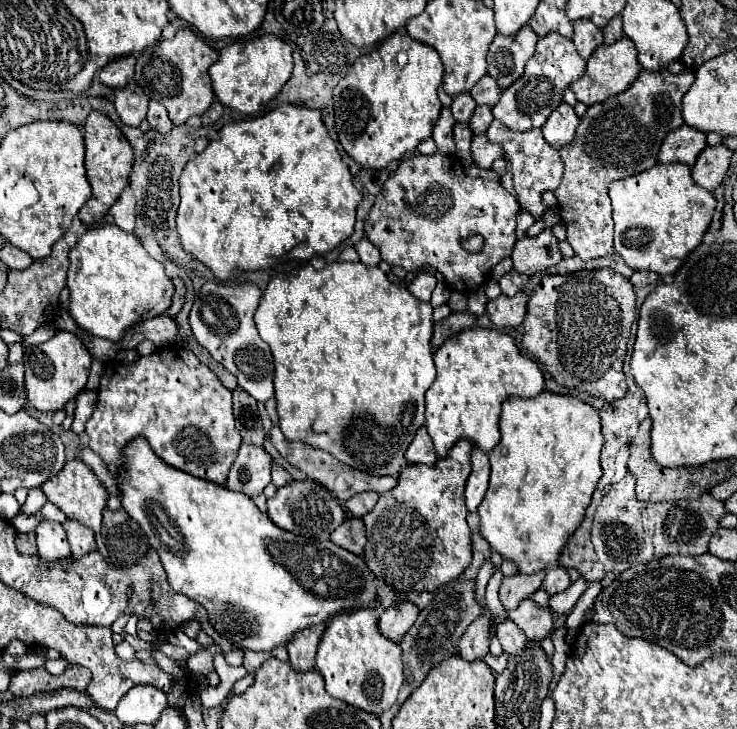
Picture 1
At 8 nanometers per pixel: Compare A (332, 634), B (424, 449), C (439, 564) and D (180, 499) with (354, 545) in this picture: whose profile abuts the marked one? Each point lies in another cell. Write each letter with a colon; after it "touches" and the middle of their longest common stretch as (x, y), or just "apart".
A: apart
B: apart
C: touches (364, 535)
D: touches (344, 548)

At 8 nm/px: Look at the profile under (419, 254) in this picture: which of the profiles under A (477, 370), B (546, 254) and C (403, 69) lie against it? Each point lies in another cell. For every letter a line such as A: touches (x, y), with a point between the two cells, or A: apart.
A: apart
B: touches (513, 248)
C: touches (405, 157)

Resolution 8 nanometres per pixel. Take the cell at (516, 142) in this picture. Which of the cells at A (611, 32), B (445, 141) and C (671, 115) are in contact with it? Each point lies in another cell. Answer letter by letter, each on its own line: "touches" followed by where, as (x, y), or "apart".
A: apart
B: apart
C: touches (563, 169)

